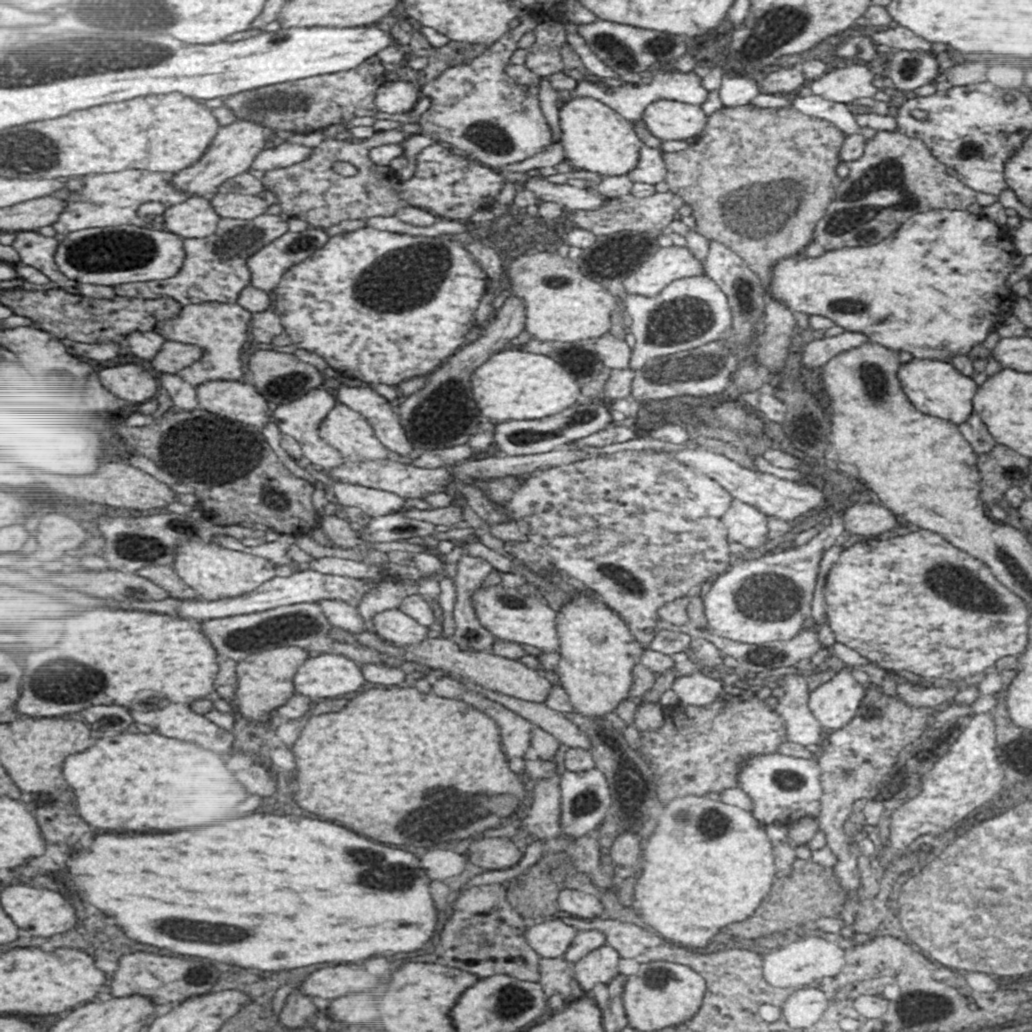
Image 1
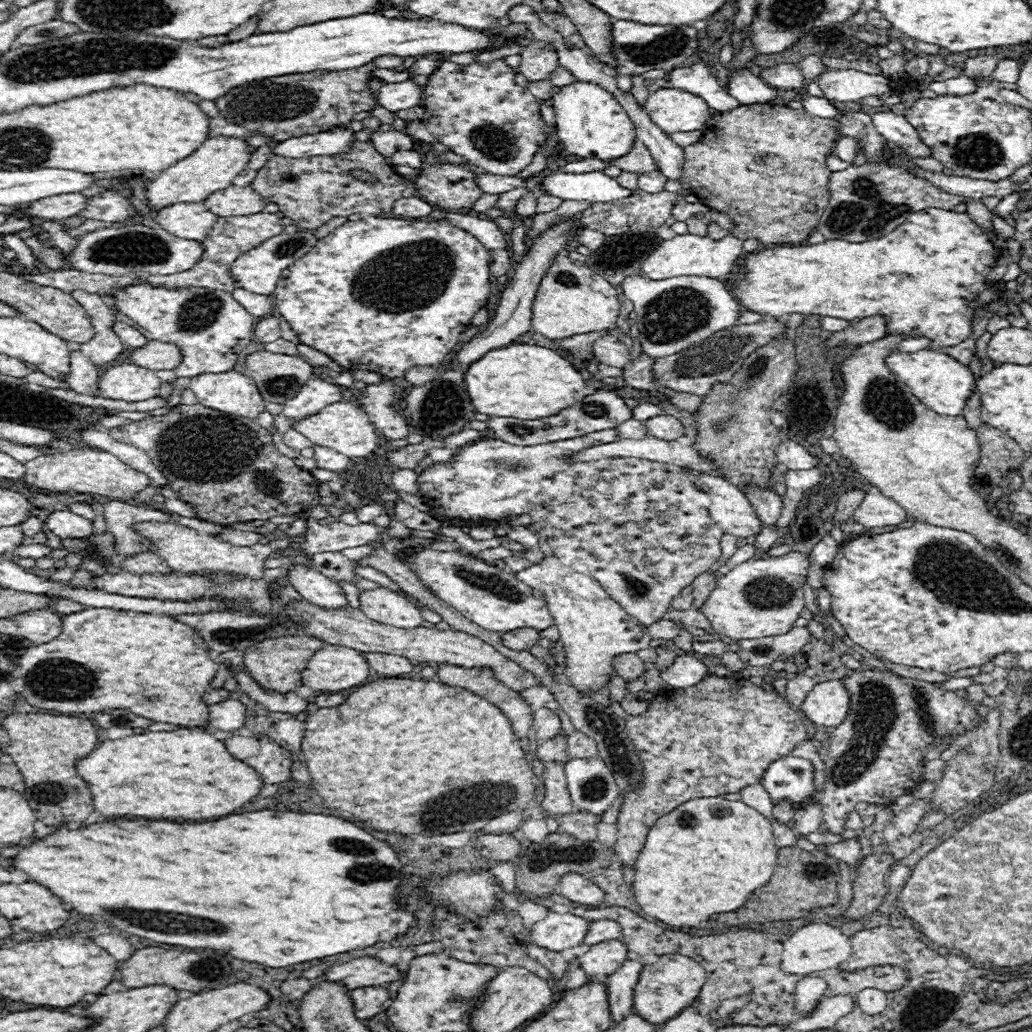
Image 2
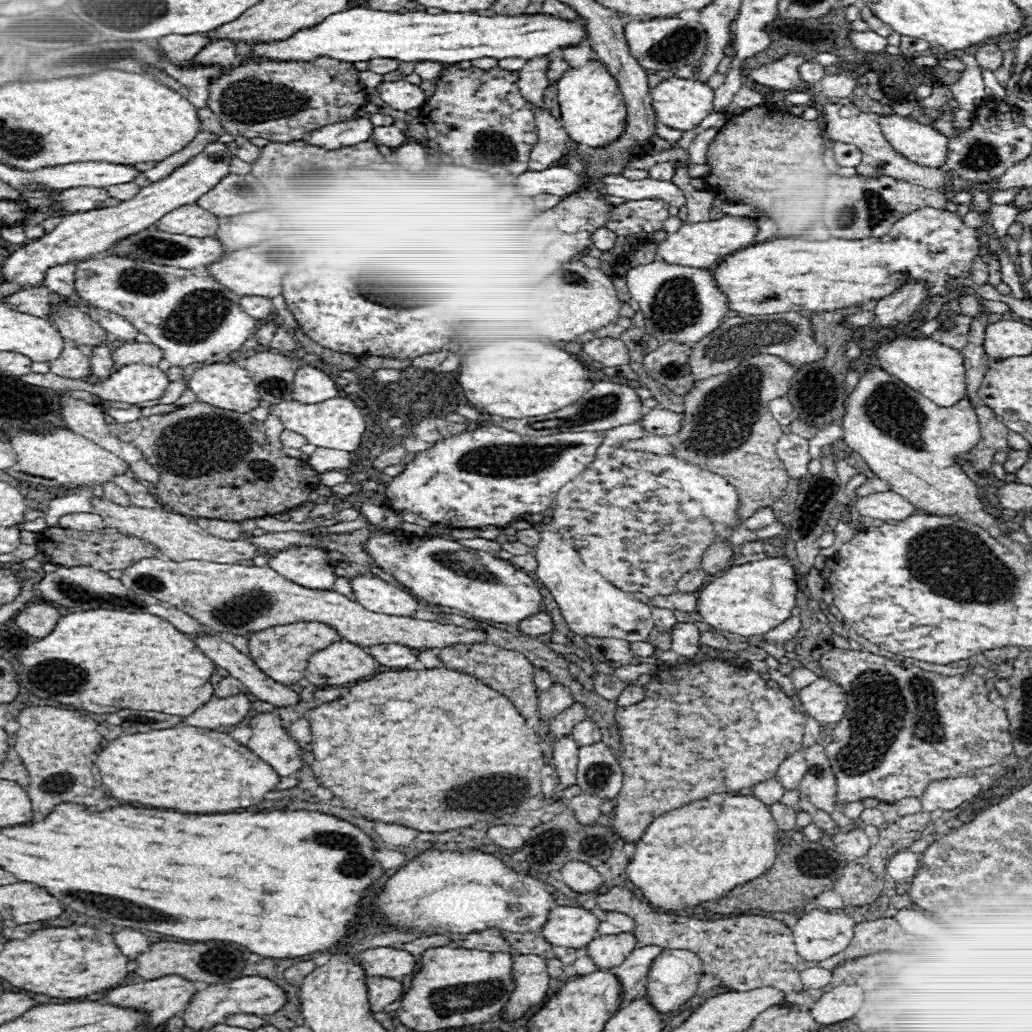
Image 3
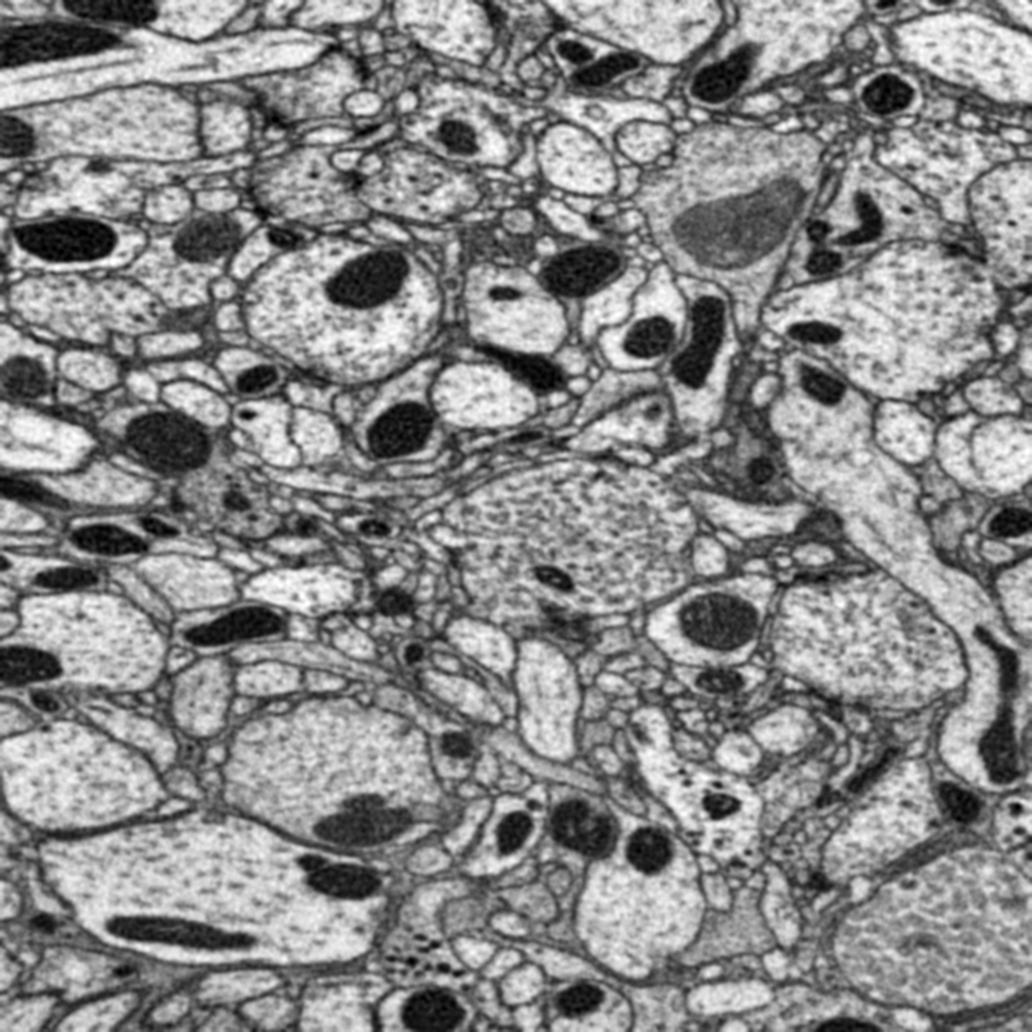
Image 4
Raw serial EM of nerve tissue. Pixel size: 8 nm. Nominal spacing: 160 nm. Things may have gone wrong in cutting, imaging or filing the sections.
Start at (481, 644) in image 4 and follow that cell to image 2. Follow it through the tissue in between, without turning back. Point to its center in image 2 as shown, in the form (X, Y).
(498, 602)

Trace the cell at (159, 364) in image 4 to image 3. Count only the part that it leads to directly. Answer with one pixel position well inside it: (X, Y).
(193, 319)

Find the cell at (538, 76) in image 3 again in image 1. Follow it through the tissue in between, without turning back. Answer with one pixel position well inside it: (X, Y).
(544, 58)

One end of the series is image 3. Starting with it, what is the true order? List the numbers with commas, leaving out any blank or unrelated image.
3, 2, 1, 4

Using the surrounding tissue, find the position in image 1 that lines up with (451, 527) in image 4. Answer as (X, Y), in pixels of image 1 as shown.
(497, 522)

